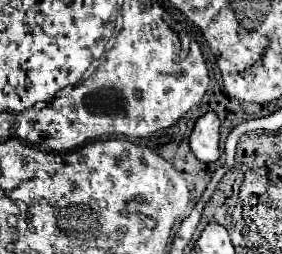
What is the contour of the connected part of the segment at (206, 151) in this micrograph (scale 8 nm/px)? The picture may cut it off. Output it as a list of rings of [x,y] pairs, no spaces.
[[[207,112],[195,122],[195,128],[191,134],[193,154],[207,164],[217,162],[221,156],[221,152],[219,152],[219,126],[221,126],[221,122],[219,122],[217,114]]]

